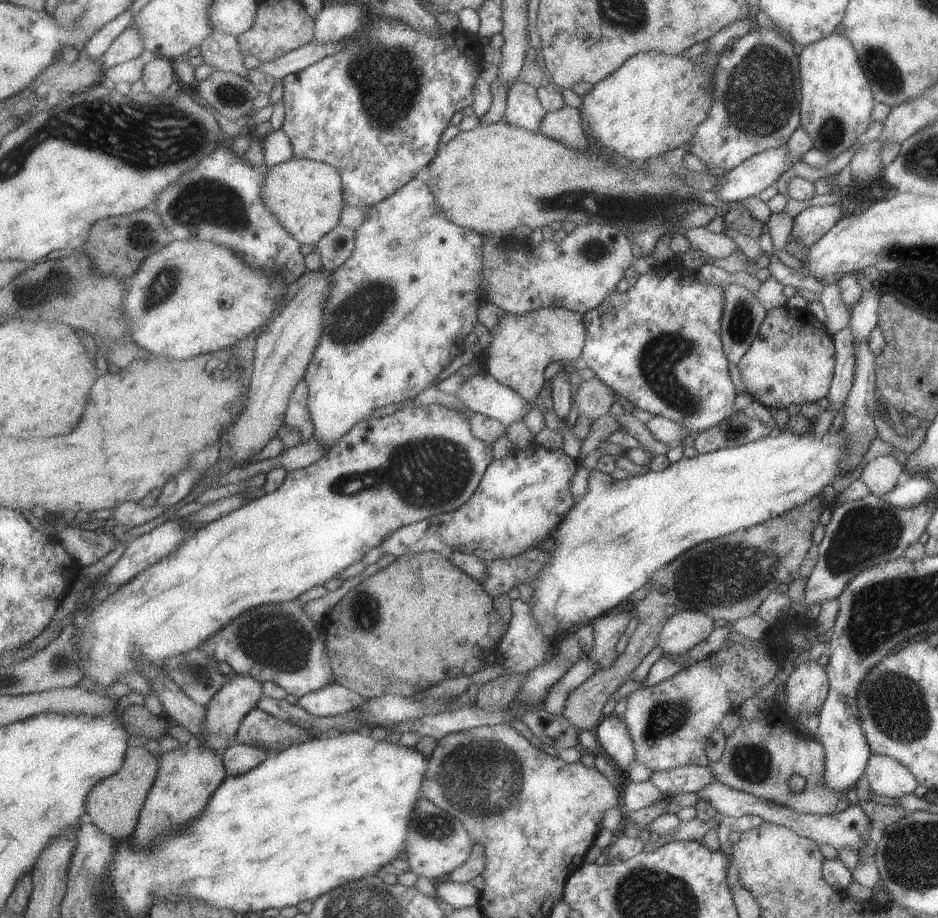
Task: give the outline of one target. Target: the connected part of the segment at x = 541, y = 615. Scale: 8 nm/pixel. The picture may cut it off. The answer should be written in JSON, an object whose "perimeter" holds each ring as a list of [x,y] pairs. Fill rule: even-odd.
{"perimeter":[[[843,426],[839,432],[828,432],[821,438],[814,437],[812,432],[802,435],[795,434],[792,430],[785,428],[779,436],[771,436],[762,438],[761,440],[740,446],[719,449],[710,453],[699,454],[694,458],[682,458],[679,462],[671,464],[664,471],[649,471],[646,475],[630,476],[625,480],[615,480],[612,476],[602,473],[598,468],[591,470],[590,478],[588,478],[587,493],[583,498],[577,499],[577,504],[572,508],[568,517],[563,521],[563,524],[557,529],[554,539],[556,541],[556,551],[552,553],[553,559],[549,566],[541,573],[535,581],[535,594],[531,601],[531,608],[535,615],[535,620],[539,628],[546,632],[552,638],[560,639],[563,635],[567,635],[567,631],[584,627],[592,623],[596,618],[599,618],[616,608],[620,602],[624,602],[630,594],[634,594],[642,586],[649,582],[650,578],[661,568],[672,563],[672,560],[679,558],[686,550],[690,550],[692,546],[704,542],[704,540],[714,540],[718,536],[730,534],[734,530],[744,530],[764,522],[769,522],[771,519],[777,518],[788,512],[792,508],[805,504],[814,496],[823,494],[822,489],[826,485],[831,485],[834,478],[838,474],[842,474],[840,458],[843,456],[845,448],[845,437],[843,436]]]}

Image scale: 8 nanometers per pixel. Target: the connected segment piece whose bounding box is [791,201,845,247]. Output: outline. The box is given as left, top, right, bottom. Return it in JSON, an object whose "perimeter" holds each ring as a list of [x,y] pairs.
{"perimeter":[[[842,202],[832,206],[812,206],[806,208],[793,221],[791,238],[798,239],[806,247],[825,236],[844,216]]]}

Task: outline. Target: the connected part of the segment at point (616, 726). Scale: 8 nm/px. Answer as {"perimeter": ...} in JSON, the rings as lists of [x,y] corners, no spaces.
{"perimeter":[[[607,713],[596,728],[599,747],[611,756],[611,762],[621,773],[628,772],[630,763],[635,761],[635,746],[629,732],[622,717],[612,713]]]}

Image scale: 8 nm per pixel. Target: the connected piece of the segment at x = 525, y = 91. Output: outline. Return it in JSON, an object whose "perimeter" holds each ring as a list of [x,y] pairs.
{"perimeter":[[[520,81],[511,87],[509,108],[504,118],[509,124],[540,133],[548,114],[539,98],[539,90],[534,86]]]}

